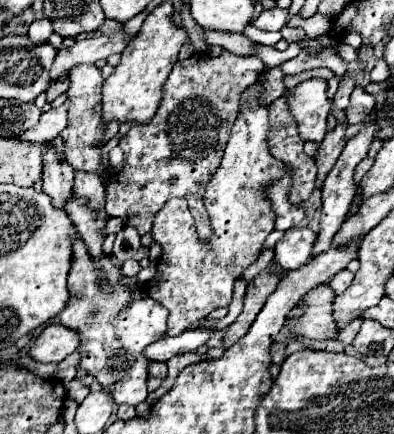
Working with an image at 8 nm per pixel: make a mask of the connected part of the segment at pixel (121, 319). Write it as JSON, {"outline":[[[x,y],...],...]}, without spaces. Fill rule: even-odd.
{"outline":[[[84,241],[74,243],[74,263],[68,277],[68,289],[70,301],[58,315],[58,323],[80,333],[80,367],[96,377],[118,405],[138,405],[146,401],[148,359],[144,359],[144,347],[164,337],[168,311],[154,299],[148,299],[142,289],[132,293],[126,287],[120,287],[118,267],[112,259],[108,257],[100,259],[100,263],[92,263]]]}

